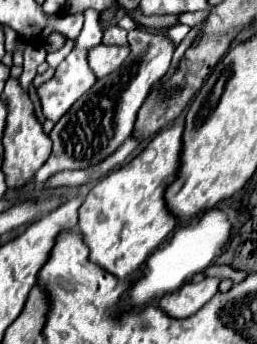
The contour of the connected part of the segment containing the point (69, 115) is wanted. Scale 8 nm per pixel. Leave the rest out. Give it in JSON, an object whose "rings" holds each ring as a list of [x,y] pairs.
{"rings":[[[135,29],[129,31],[129,45],[131,53],[125,63],[107,77],[97,79],[87,95],[77,99],[77,103],[73,103],[73,107],[55,123],[49,133],[53,141],[53,155],[37,171],[35,179],[39,183],[45,183],[51,175],[65,169],[85,169],[101,163],[131,135],[137,107],[141,107],[151,85],[169,71],[175,43],[165,35],[149,35]]]}

